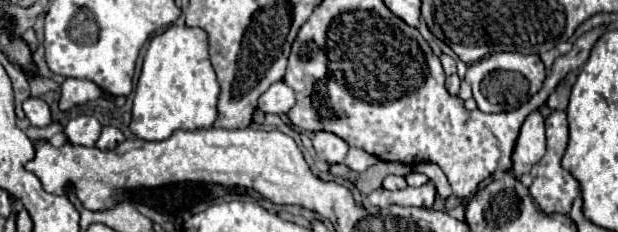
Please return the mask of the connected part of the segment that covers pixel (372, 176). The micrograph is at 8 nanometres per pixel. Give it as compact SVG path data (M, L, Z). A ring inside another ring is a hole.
M377 162L375 166L371 166L371 168L367 168L365 172L357 174L357 172L345 168L345 164L335 164L335 166L329 168L329 174L333 174L333 176L341 176L341 178L353 182L353 184L357 186L357 190L359 190L363 196L367 196L369 192L373 192L373 188L379 188L379 186L381 186L381 182L383 182L383 178L385 178L387 174L407 176L411 170L413 170L411 166L403 166L403 164Z

